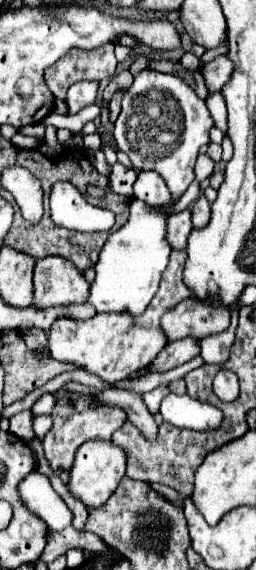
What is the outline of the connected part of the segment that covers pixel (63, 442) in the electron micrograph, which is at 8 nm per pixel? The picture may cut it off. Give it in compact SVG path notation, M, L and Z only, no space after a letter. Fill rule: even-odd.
M61 387L53 391L55 395L55 407L53 407L53 427L47 431L43 439L43 449L45 449L45 459L49 461L51 469L55 475L61 475L61 471L69 469L73 465L75 451L89 439L109 439L115 429L119 429L127 421L127 413L121 407L113 405L97 405L97 395L95 393L77 393L69 391L67 387ZM55 449L55 451L49 451Z

